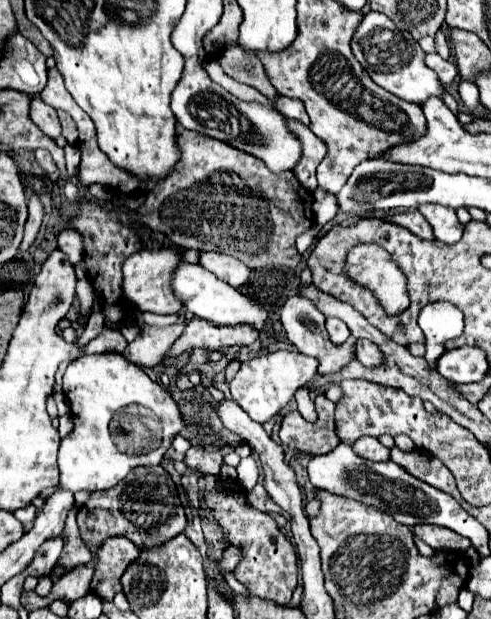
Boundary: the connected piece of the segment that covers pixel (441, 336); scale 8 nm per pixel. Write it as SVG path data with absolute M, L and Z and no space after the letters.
M445 300L429 302L419 314L419 328L427 338L425 360L429 368L435 370L439 356L445 352L443 342L453 340L463 332L463 314Z

